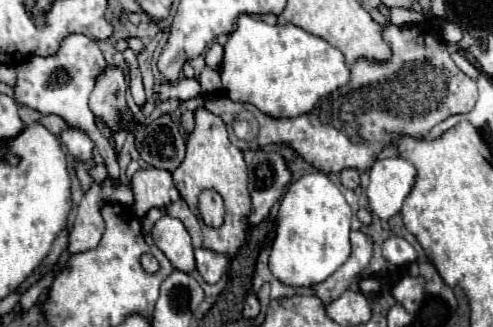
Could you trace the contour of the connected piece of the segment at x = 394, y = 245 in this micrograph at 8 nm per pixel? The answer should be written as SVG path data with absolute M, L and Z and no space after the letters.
M402 237L386 239L382 245L382 255L384 255L384 259L388 259L394 265L406 265L406 263L414 263L418 259L416 249Z

